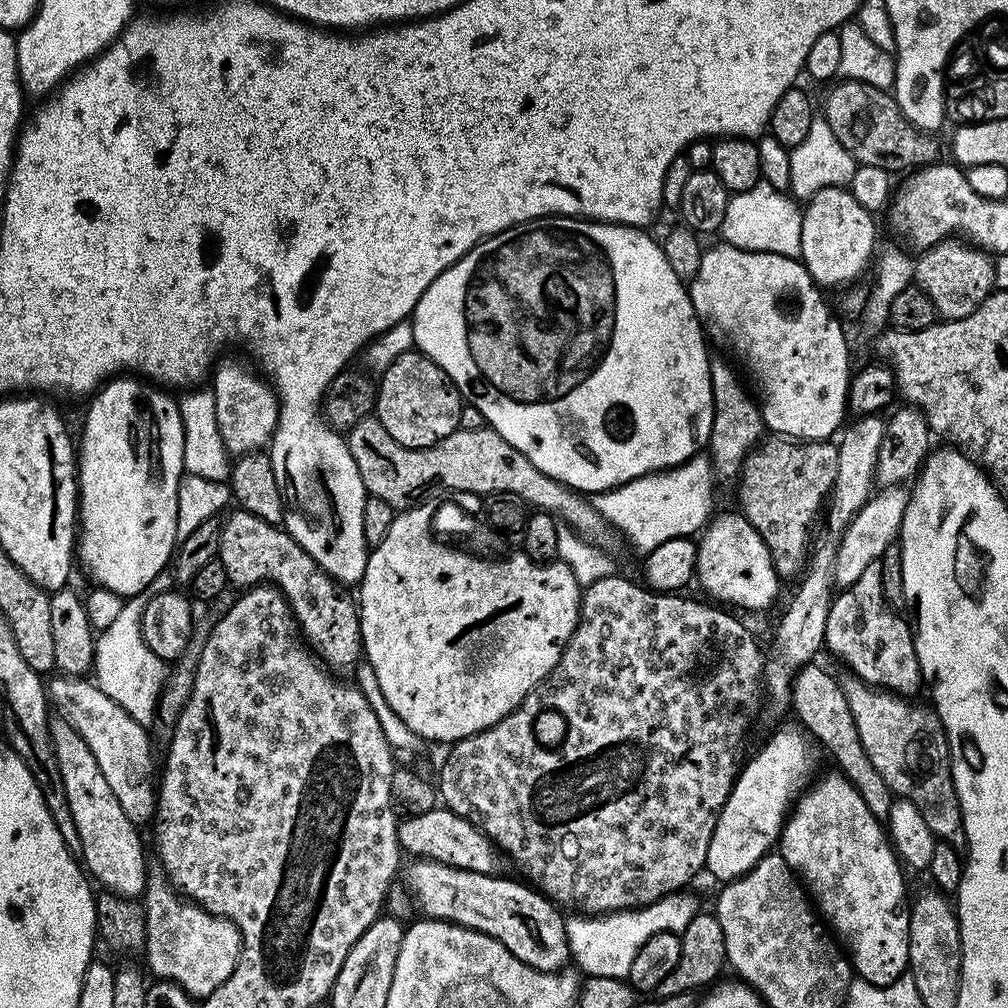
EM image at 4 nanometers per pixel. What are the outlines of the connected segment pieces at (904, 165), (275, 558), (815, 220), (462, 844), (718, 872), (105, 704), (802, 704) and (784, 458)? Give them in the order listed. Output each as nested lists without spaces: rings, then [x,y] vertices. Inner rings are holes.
[[[841,79],[839,83],[831,85],[833,88],[824,100],[822,116],[828,121],[830,130],[834,130],[834,138],[842,142],[857,164],[882,166],[882,170],[899,174],[941,159],[937,137],[914,127],[902,114],[891,91],[857,80]]]
[[[243,510],[229,511],[223,517],[220,529],[220,550],[218,559],[228,575],[228,583],[236,590],[247,590],[253,584],[274,584],[280,593],[288,600],[292,614],[296,618],[299,635],[305,645],[322,661],[325,668],[337,677],[344,678],[355,673],[356,667],[362,660],[362,641],[360,638],[360,614],[355,599],[347,596],[345,589],[331,580],[323,570],[310,558],[302,546],[298,546],[296,539],[283,527],[266,522],[254,514]]]
[[[847,187],[818,190],[803,205],[802,211],[802,250],[799,259],[808,267],[808,273],[817,285],[829,290],[839,284],[848,286],[859,281],[856,279],[863,274],[868,259],[870,264],[877,247],[873,213],[858,206],[854,194]]]
[[[438,806],[425,814],[405,817],[397,825],[401,849],[417,859],[434,860],[452,868],[466,869],[474,873],[495,875],[498,871],[499,853],[487,835],[472,823],[448,808]]]
[[[799,727],[796,728],[784,728],[774,733],[757,750],[756,757],[739,769],[732,781],[732,792],[714,826],[710,850],[706,850],[707,875],[717,876],[720,882],[736,880],[777,847],[790,809],[797,797],[809,787],[808,775],[816,764],[809,737]]]
[[[63,674],[50,679],[46,686],[49,703],[55,711],[57,708],[61,719],[69,721],[72,728],[82,735],[126,816],[138,826],[143,825],[153,817],[156,801],[154,758],[145,725],[134,722],[122,706],[103,694],[93,681]]]
[[[816,662],[805,664],[796,673],[792,682],[790,708],[796,711],[797,718],[801,720],[799,723],[806,729],[807,735],[836,759],[840,767],[837,769],[854,785],[858,794],[862,794],[868,809],[878,818],[887,817],[894,793],[886,786],[882,774],[874,770],[874,762],[870,762],[866,746],[862,746],[862,738],[858,738],[858,726],[854,724],[854,714],[850,712],[850,702],[846,702],[840,680],[818,665]]]
[[[773,435],[771,438],[761,439],[760,443],[744,457],[740,466],[738,483],[735,485],[736,496],[740,499],[739,511],[748,519],[750,526],[758,530],[762,542],[771,550],[777,561],[796,560],[804,543],[808,540],[808,527],[816,515],[821,515],[822,505],[831,493],[838,474],[839,447],[831,439],[826,440],[794,440]]]

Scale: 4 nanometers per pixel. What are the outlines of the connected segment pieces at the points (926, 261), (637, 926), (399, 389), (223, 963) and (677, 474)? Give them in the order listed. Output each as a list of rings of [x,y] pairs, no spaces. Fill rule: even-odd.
[[[963,239],[939,240],[934,247],[923,249],[914,261],[915,287],[927,294],[930,302],[934,302],[937,317],[944,320],[957,320],[966,318],[966,314],[974,314],[974,310],[978,310],[981,302],[994,291],[996,265],[993,257]]]
[[[688,894],[664,896],[661,900],[647,904],[645,908],[625,908],[623,912],[569,915],[566,936],[571,959],[577,964],[575,967],[585,977],[625,979],[630,974],[630,965],[634,963],[638,950],[642,950],[644,943],[654,938],[654,934],[679,934],[686,930],[686,926],[690,926],[690,918],[696,916],[698,905],[694,897],[684,895]]]
[[[419,350],[404,352],[385,370],[379,373],[380,385],[376,388],[376,419],[386,426],[390,438],[407,448],[429,448],[460,427],[460,409],[462,397],[452,379],[440,369],[428,356],[423,356]]]
[[[160,870],[149,871],[142,900],[146,922],[142,956],[148,959],[147,971],[152,971],[156,980],[169,980],[182,986],[182,990],[186,990],[186,994],[193,998],[214,994],[214,990],[218,990],[218,986],[222,986],[222,982],[226,982],[226,978],[234,974],[240,961],[242,941],[238,929],[229,920],[210,914],[205,908],[199,908],[197,904],[184,899]]]
[[[697,454],[675,468],[665,468],[663,472],[651,472],[649,476],[639,476],[609,492],[598,492],[591,497],[594,510],[606,518],[617,533],[620,532],[640,551],[646,554],[662,542],[670,542],[679,536],[692,538],[707,525],[713,515],[712,480],[714,473],[711,459]]]

